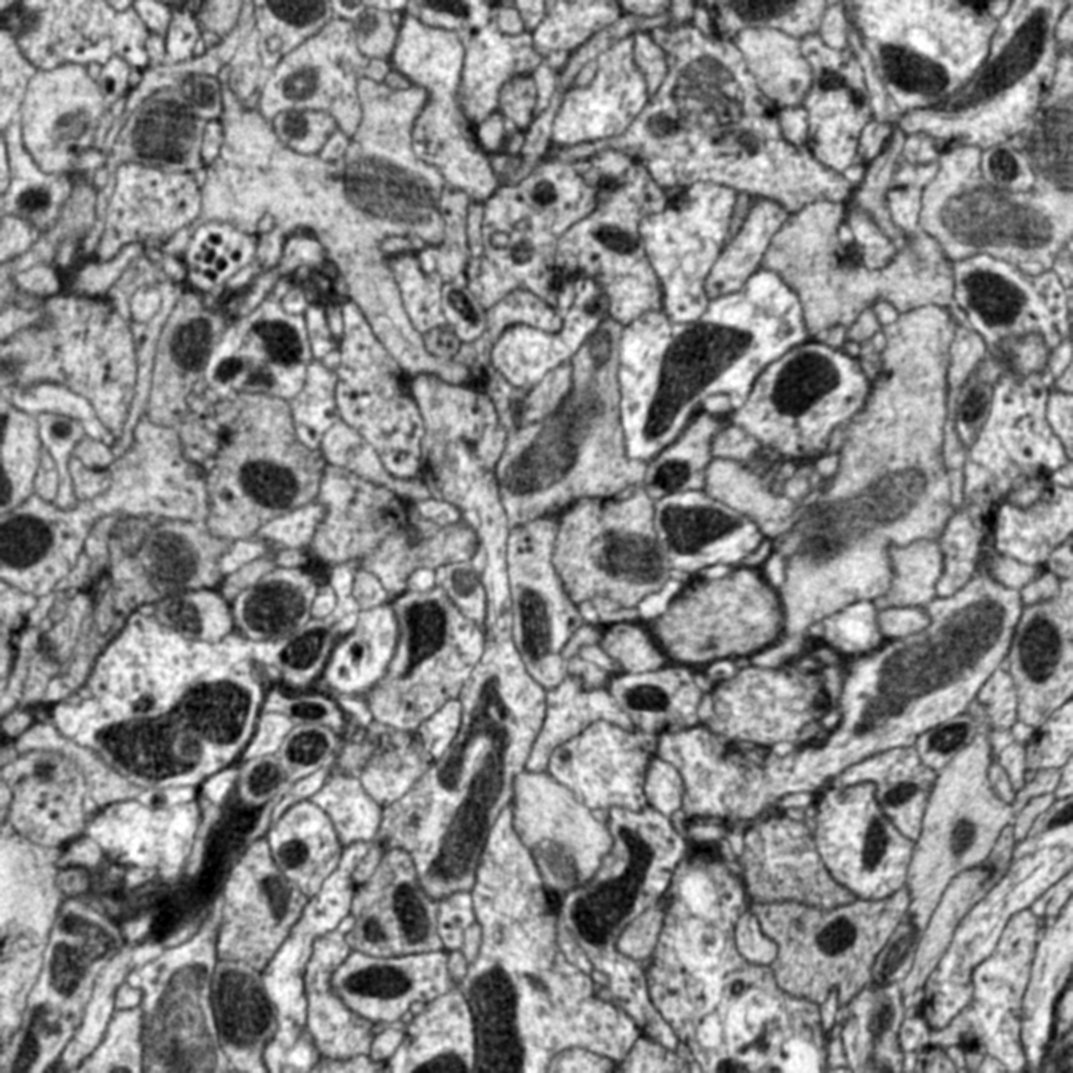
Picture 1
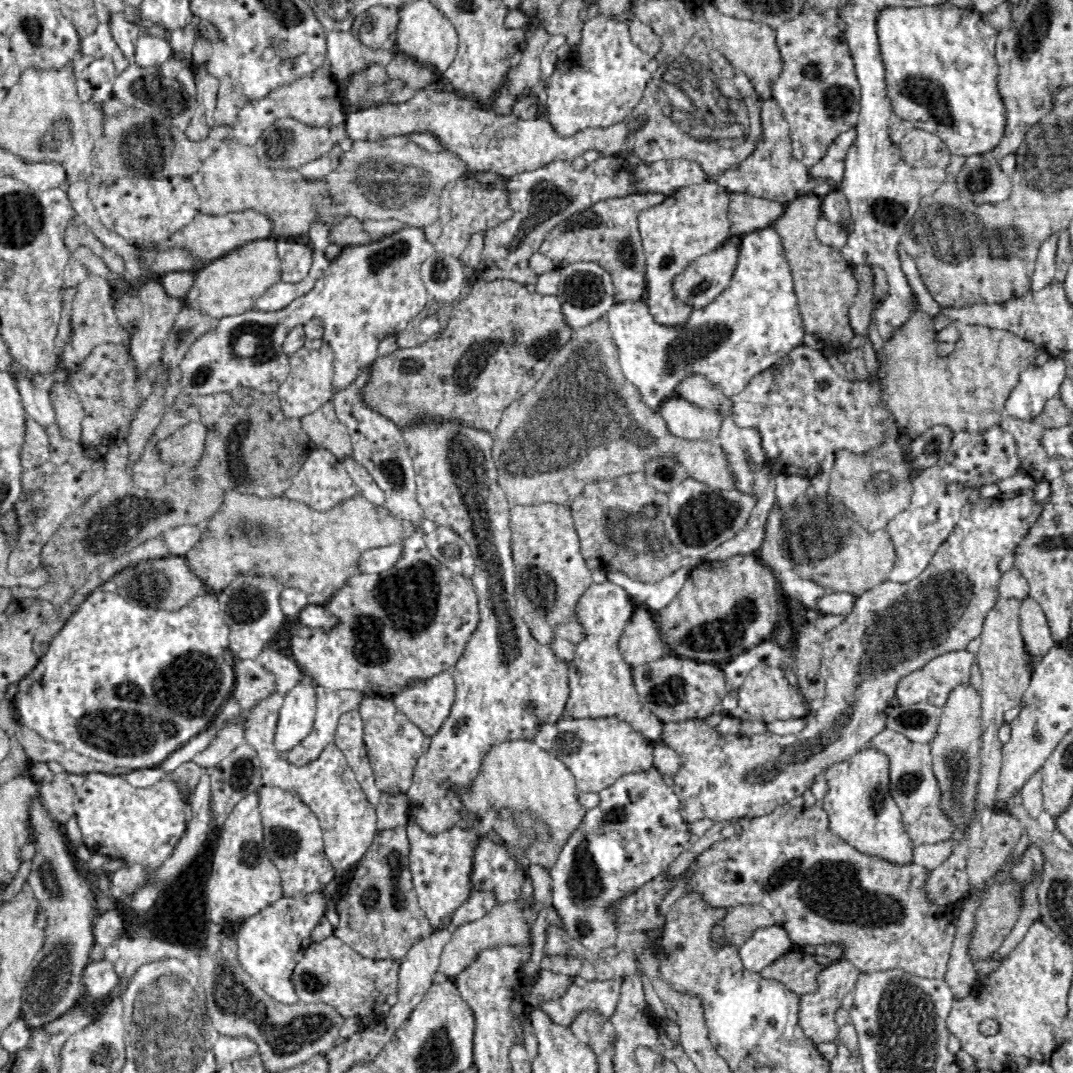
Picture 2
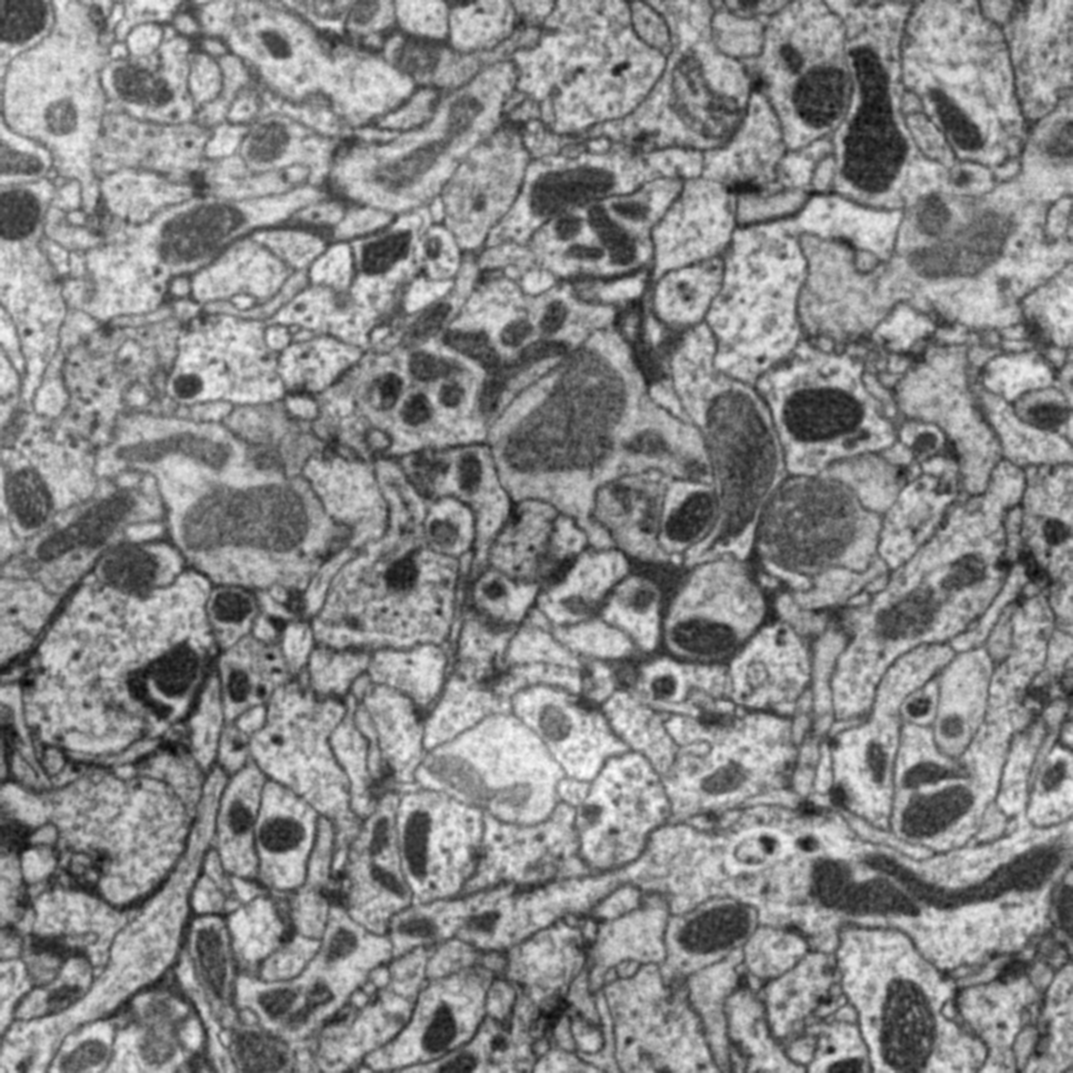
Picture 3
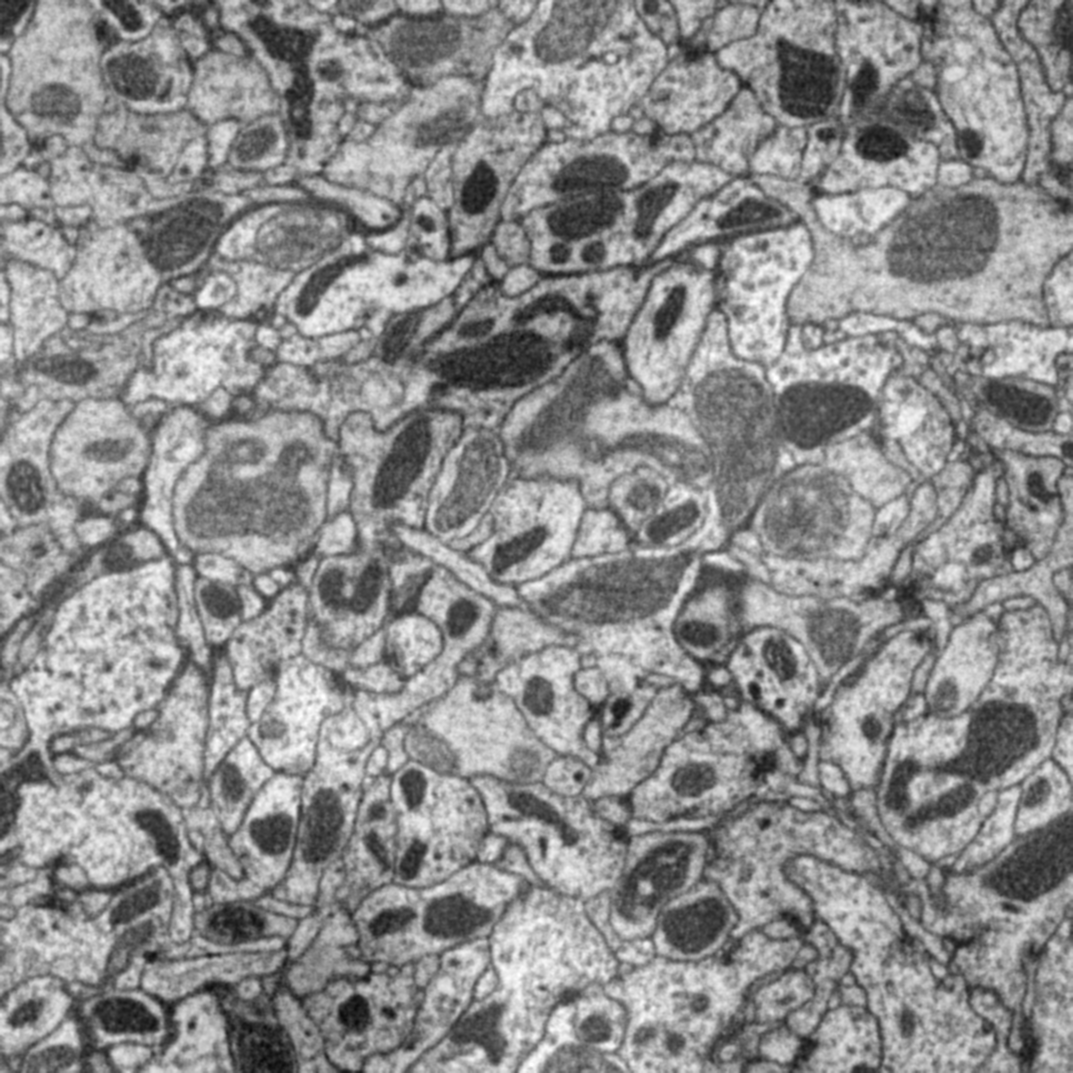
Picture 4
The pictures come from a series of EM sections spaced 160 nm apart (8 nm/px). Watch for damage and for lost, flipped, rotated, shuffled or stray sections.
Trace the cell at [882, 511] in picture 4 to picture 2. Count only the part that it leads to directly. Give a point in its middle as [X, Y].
[972, 461]

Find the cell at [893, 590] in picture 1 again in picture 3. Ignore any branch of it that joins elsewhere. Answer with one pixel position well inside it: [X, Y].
[810, 525]

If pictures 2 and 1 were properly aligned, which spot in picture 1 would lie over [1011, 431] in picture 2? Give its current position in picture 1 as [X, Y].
[1040, 403]

